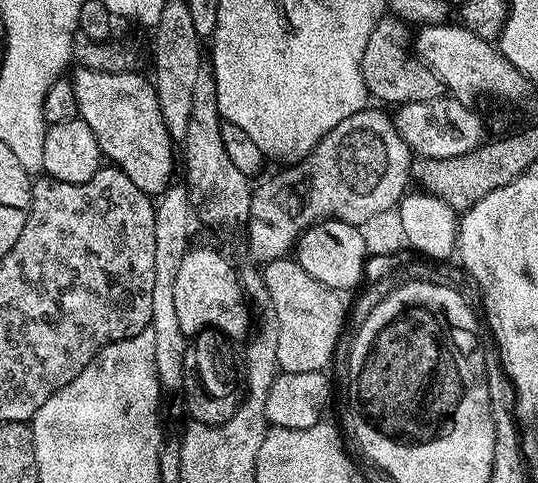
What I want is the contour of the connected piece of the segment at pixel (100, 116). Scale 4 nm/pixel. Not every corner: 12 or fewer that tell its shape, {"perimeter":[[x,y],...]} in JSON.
{"perimeter":[[135,70],[73,71],[78,119],[147,196],[176,144]]}

